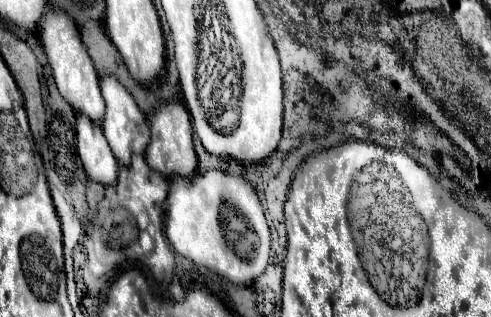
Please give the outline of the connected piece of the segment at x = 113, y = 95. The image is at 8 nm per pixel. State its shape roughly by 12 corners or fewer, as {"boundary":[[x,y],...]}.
{"boundary":[[112,75],[100,79],[104,137],[118,161],[142,155],[150,125]]}

